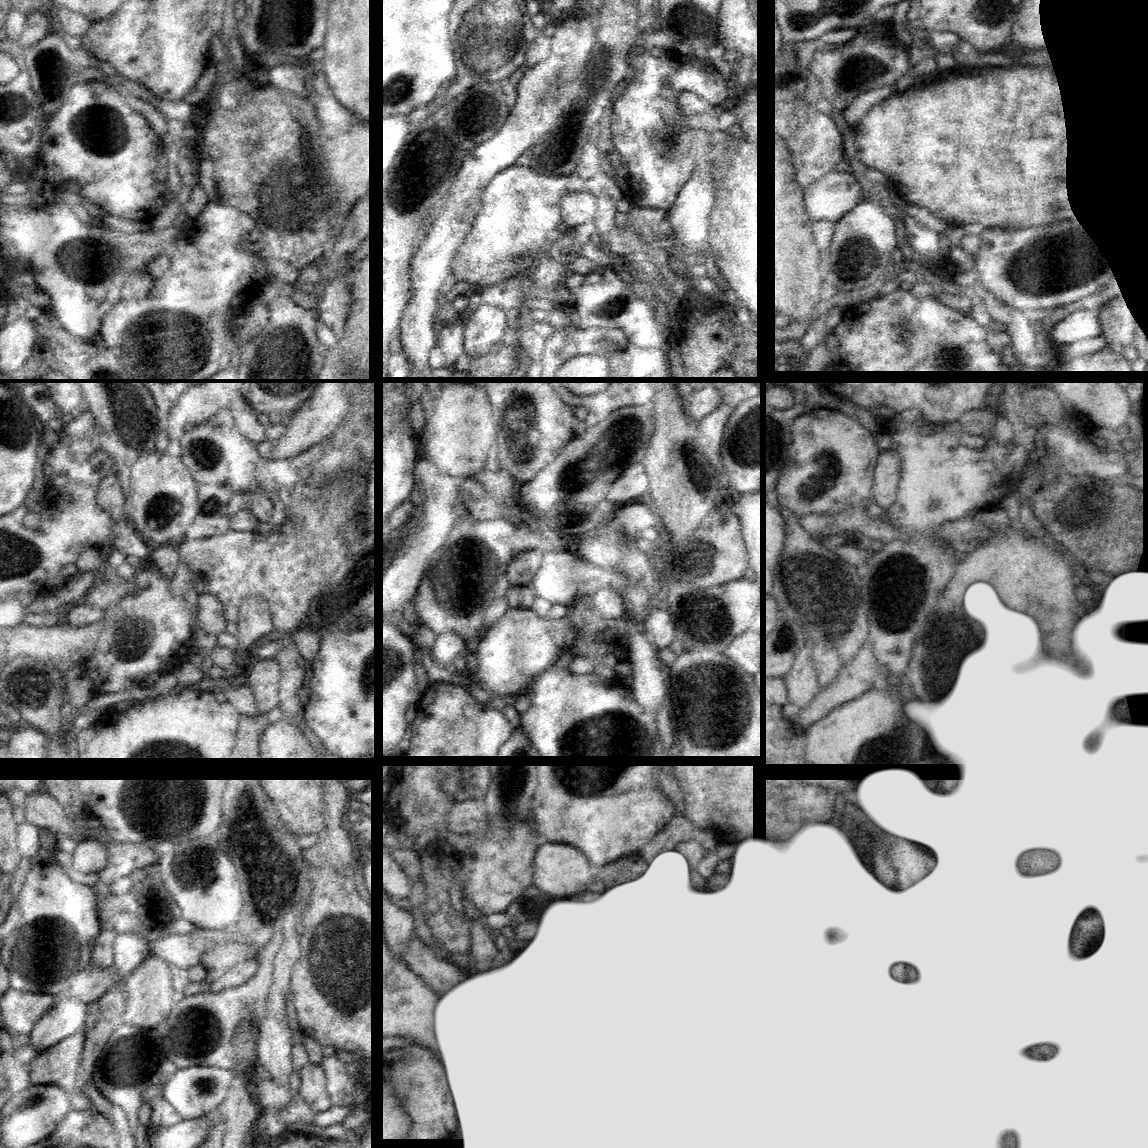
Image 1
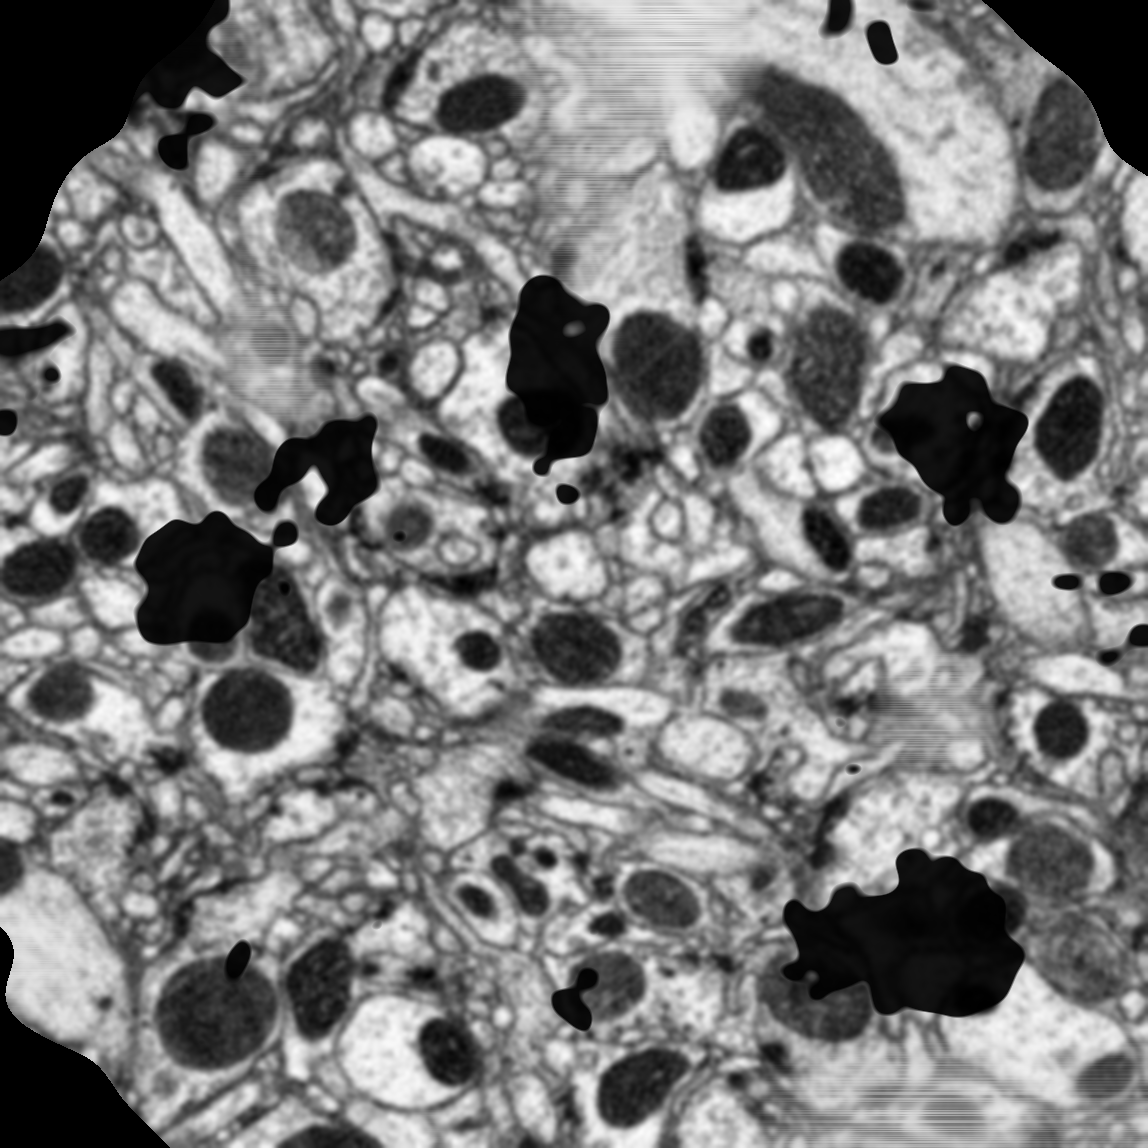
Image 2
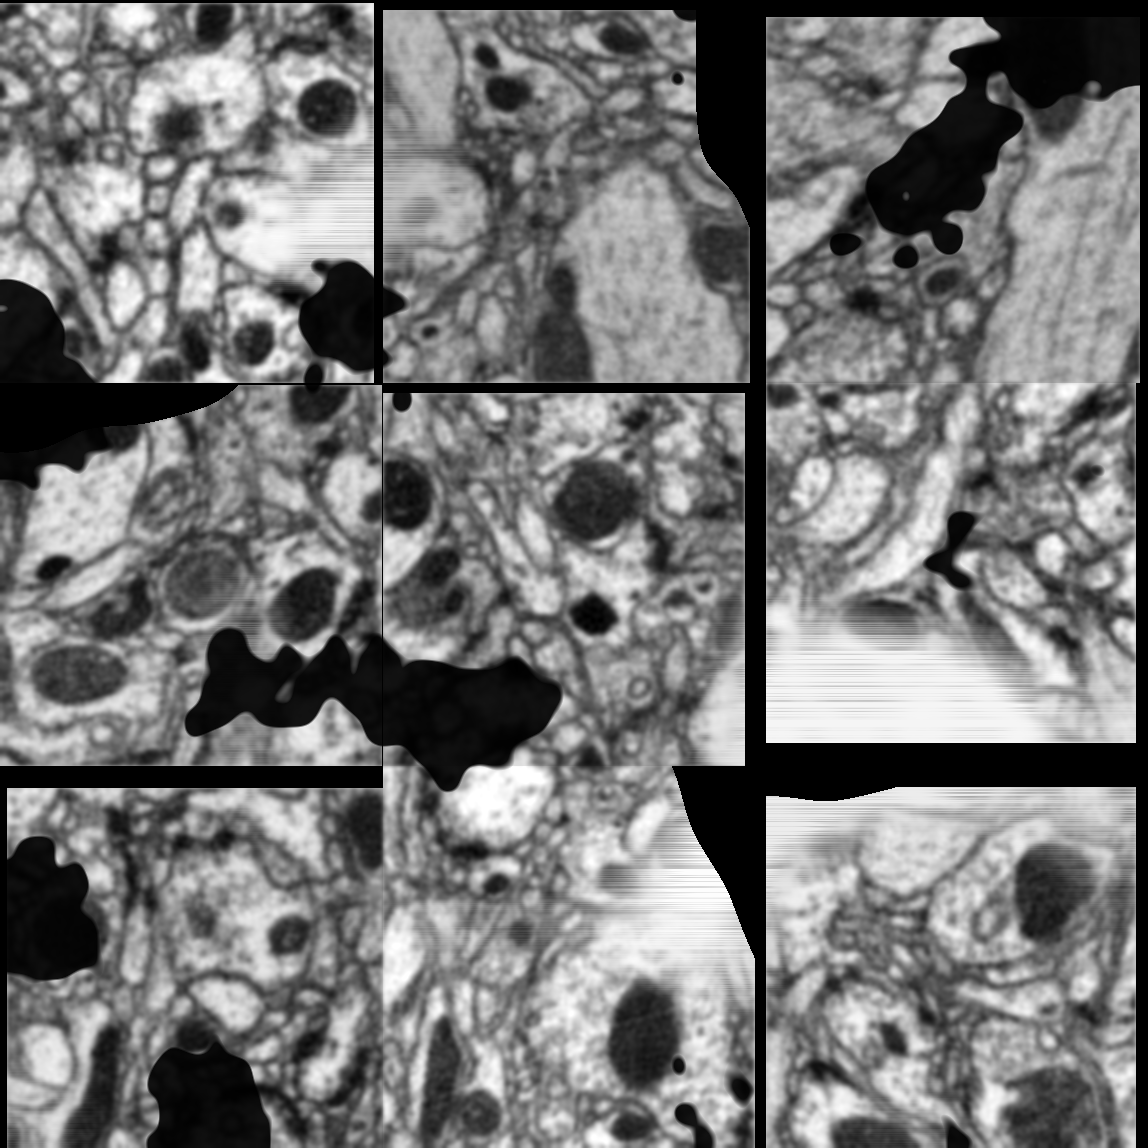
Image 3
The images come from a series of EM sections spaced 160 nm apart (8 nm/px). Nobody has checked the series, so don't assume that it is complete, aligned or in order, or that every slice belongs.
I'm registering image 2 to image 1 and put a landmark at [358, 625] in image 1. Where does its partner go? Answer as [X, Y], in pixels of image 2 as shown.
[487, 691]

